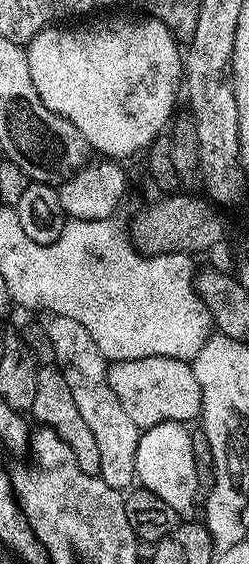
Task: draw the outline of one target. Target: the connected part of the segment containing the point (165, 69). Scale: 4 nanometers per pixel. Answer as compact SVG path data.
M146 17L145 22L124 22L121 18L113 18L110 22L97 22L94 26L77 26L81 24L50 24L45 29L39 31L27 44L29 55L29 67L31 68L31 80L35 80L35 92L39 92L39 100L51 112L71 120L79 132L83 132L83 140L87 140L90 151L99 153L109 160L122 160L129 158L132 154L148 151L153 141L158 138L166 129L169 117L173 114L173 109L177 106L177 94L183 90L183 54L179 49L179 43L174 38L173 33L164 26L157 18Z

